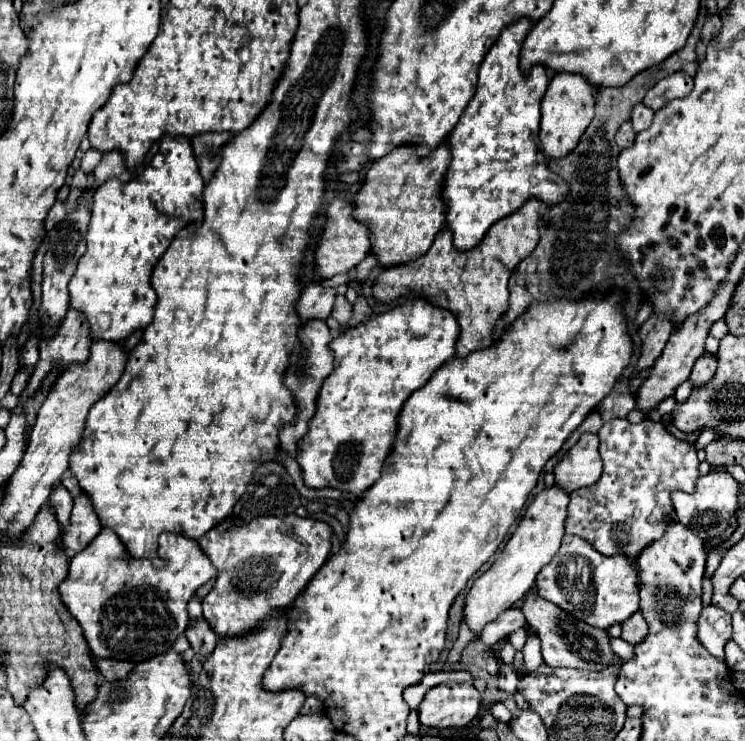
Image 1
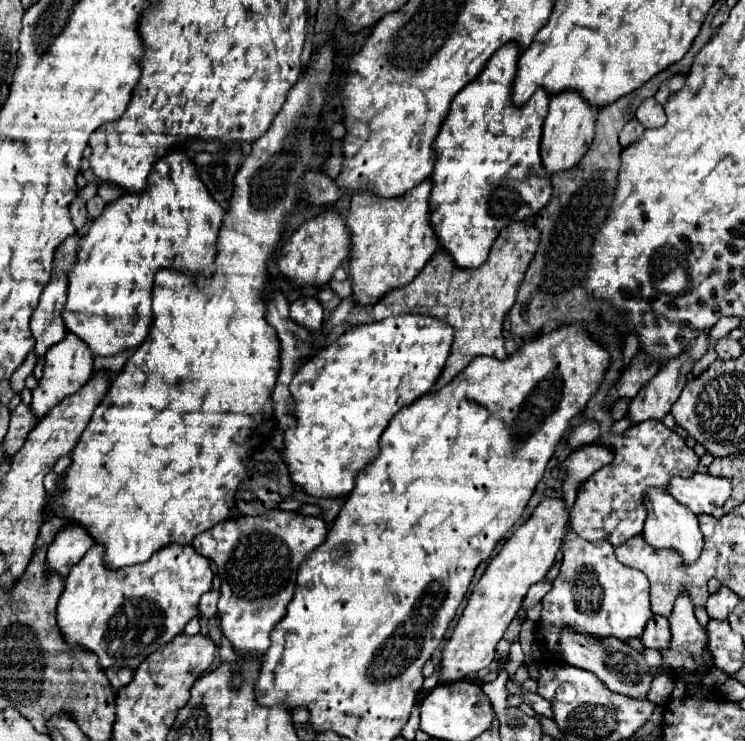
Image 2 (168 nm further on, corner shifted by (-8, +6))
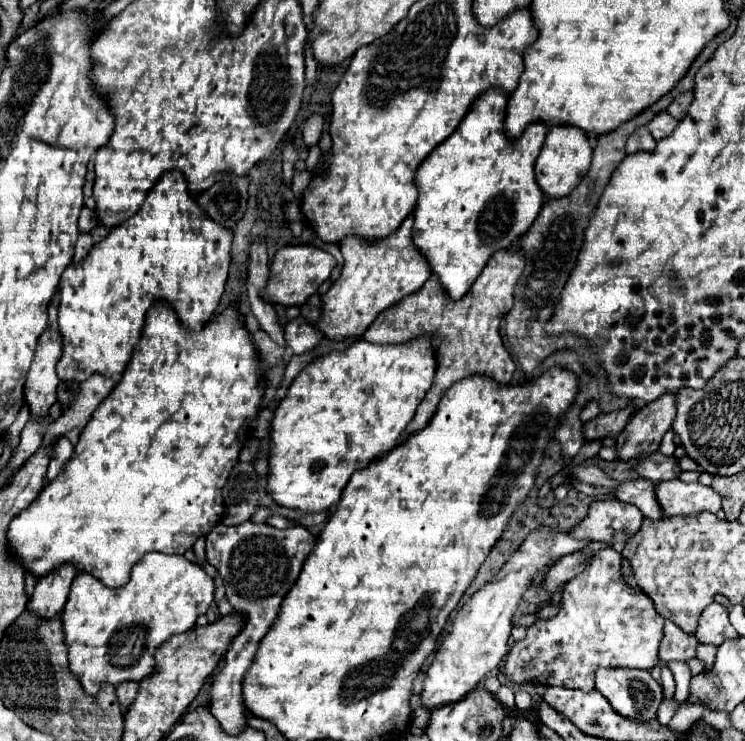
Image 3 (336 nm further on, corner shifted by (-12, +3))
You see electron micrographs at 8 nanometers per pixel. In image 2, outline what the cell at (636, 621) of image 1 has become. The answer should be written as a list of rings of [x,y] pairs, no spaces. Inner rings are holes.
[[[652,615],[648,625],[644,627],[644,633],[642,633],[642,643],[646,647],[652,647],[652,649],[664,649],[668,647],[668,641],[670,641],[670,629],[668,629],[668,621],[666,617],[660,617],[660,615]]]

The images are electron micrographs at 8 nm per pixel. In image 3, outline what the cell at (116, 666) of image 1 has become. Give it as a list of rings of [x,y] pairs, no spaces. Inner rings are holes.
[[[122,682],[122,684],[116,686],[116,696],[118,696],[120,706],[122,706],[124,712],[126,712],[126,710],[130,708],[130,704],[134,702],[136,692],[138,692],[138,684],[136,684],[136,682]]]

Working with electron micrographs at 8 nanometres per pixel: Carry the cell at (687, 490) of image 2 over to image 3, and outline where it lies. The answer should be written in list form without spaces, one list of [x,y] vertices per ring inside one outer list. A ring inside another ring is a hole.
[[[678,478],[660,482],[656,486],[656,500],[664,516],[690,516],[700,512],[716,514],[720,510],[720,496],[700,482],[686,484]]]

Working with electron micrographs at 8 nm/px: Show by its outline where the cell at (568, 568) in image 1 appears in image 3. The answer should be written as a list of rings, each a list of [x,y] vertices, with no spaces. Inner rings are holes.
[[[604,548],[594,554],[588,568],[574,576],[564,592],[560,612],[550,620],[538,620],[526,632],[526,636],[512,644],[506,662],[504,676],[514,684],[542,684],[542,686],[562,686],[562,688],[578,688],[582,692],[594,690],[594,674],[596,668],[638,668],[652,670],[658,664],[658,648],[664,630],[664,618],[654,610],[652,600],[642,592],[634,592],[624,580],[620,572],[622,556]]]

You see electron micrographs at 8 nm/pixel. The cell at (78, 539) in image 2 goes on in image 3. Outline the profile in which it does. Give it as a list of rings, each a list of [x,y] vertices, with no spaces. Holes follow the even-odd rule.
[[[62,566],[60,570],[40,578],[32,598],[26,604],[28,612],[40,618],[46,618],[46,620],[60,614],[66,604],[70,584],[74,578],[76,578],[76,572],[72,566]]]

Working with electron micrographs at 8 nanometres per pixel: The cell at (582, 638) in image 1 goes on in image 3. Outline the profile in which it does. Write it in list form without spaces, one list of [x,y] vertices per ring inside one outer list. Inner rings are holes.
[[[630,668],[598,670],[596,672],[596,690],[604,698],[608,698],[614,712],[624,718],[630,718],[636,722],[648,722],[648,720],[656,720],[656,716],[658,716],[658,706],[662,702],[662,688],[650,676],[650,672],[630,670]]]

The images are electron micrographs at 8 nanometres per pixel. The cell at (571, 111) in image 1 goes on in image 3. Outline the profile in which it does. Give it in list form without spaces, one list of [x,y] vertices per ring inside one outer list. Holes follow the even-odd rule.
[[[568,126],[550,128],[542,152],[536,160],[536,182],[548,198],[568,196],[568,192],[572,192],[572,188],[576,188],[576,184],[580,184],[580,180],[586,176],[590,160],[592,160],[592,148],[588,136],[580,128],[568,128]]]

